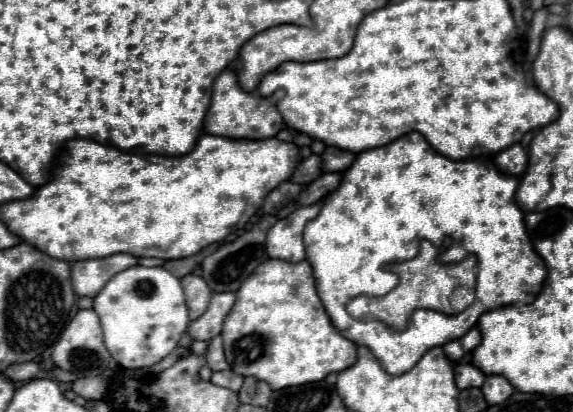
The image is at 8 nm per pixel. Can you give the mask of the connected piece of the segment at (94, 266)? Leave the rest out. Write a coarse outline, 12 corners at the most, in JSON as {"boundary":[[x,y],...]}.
{"boundary":[[117,253],[75,261],[71,283],[79,297],[95,297],[137,257]]}

